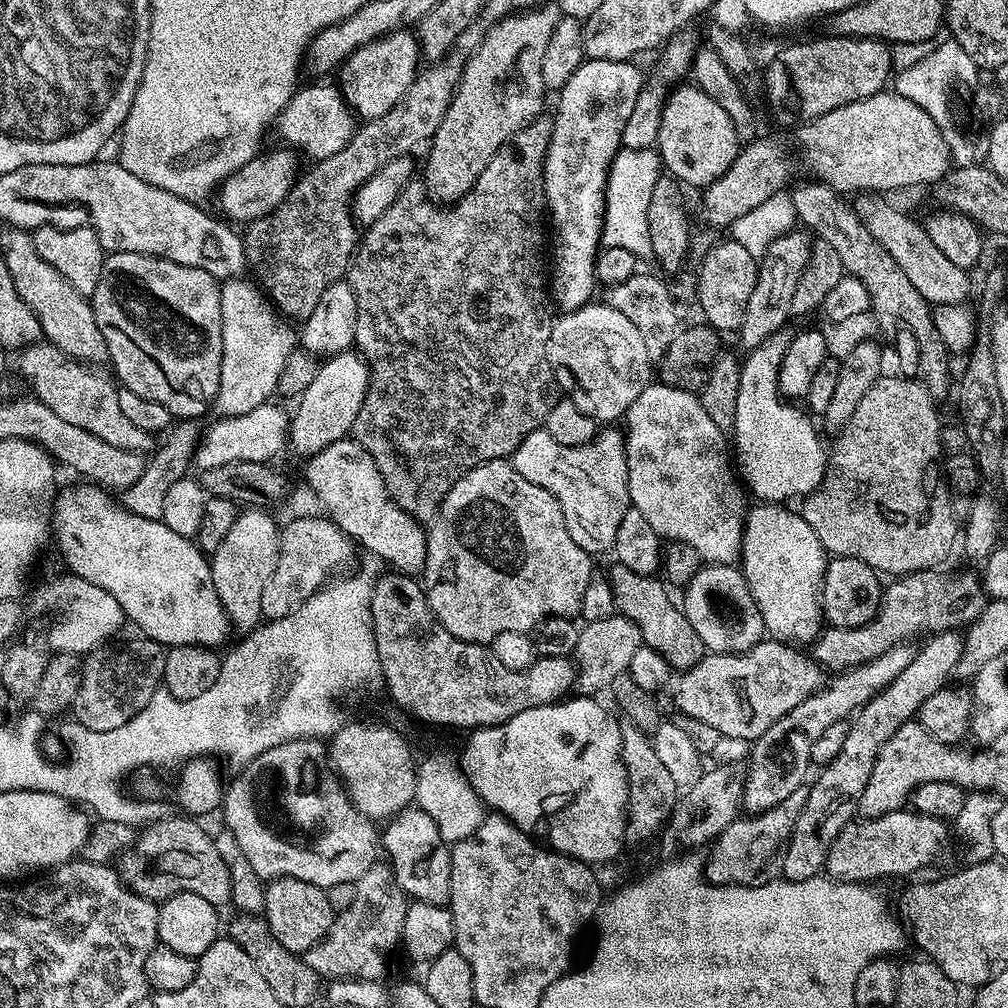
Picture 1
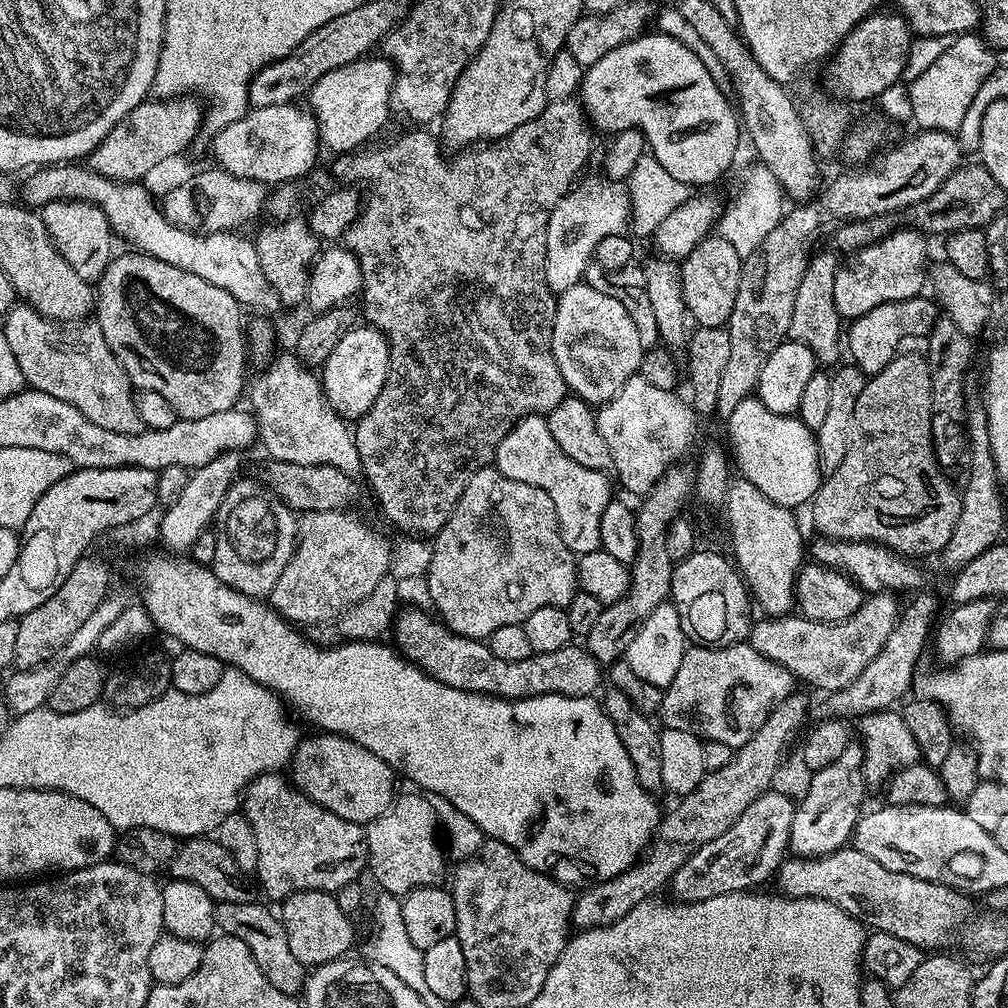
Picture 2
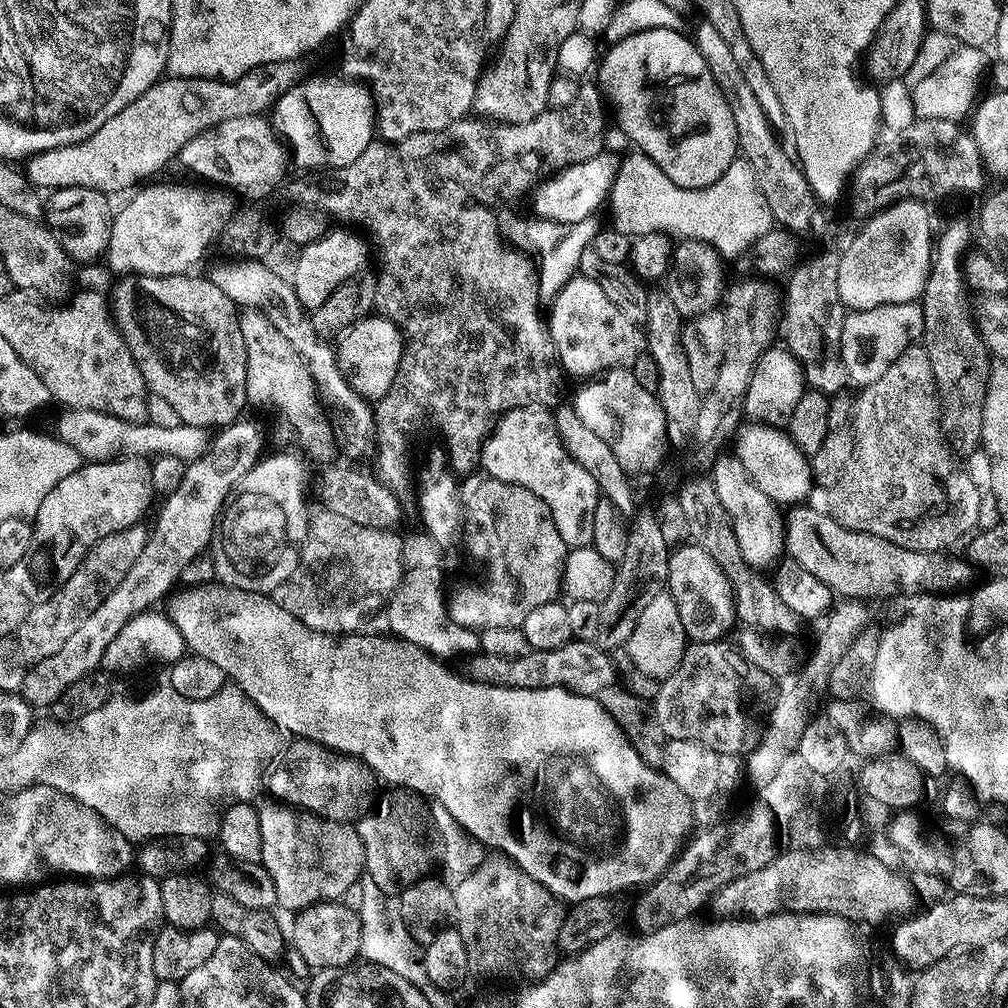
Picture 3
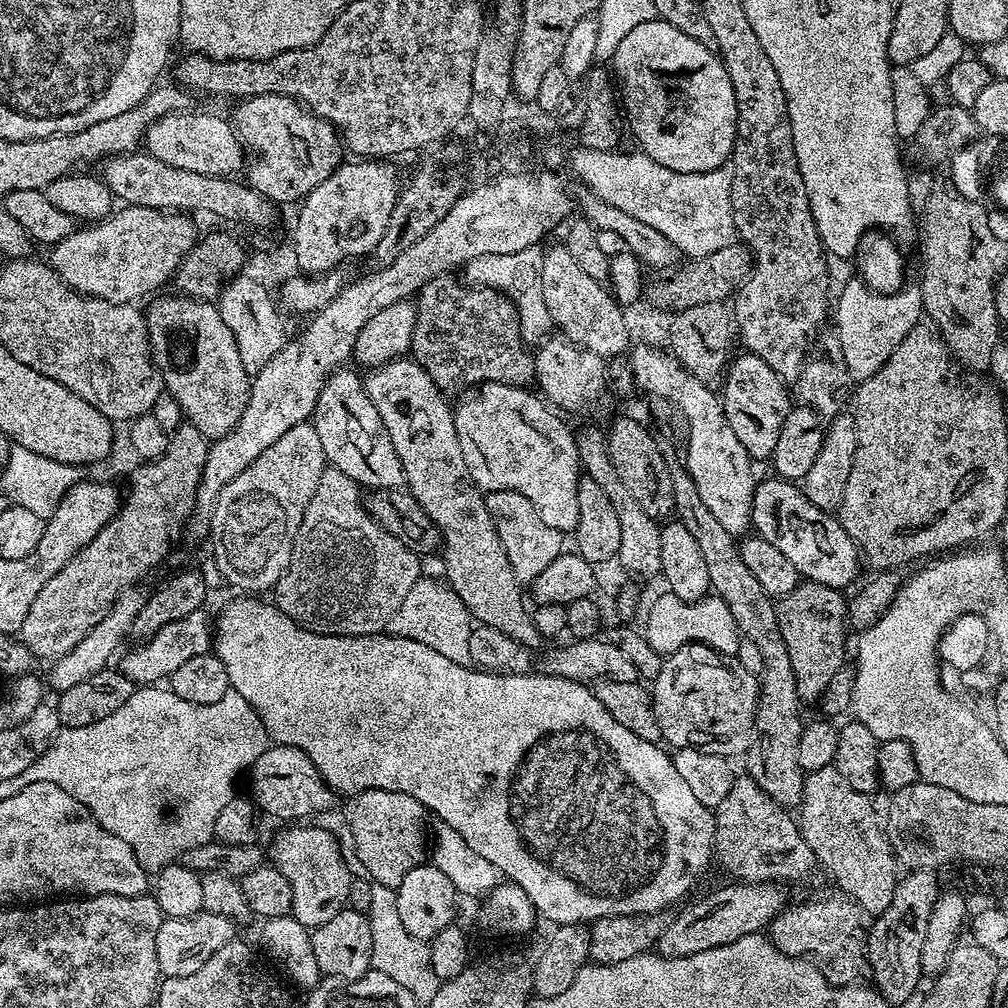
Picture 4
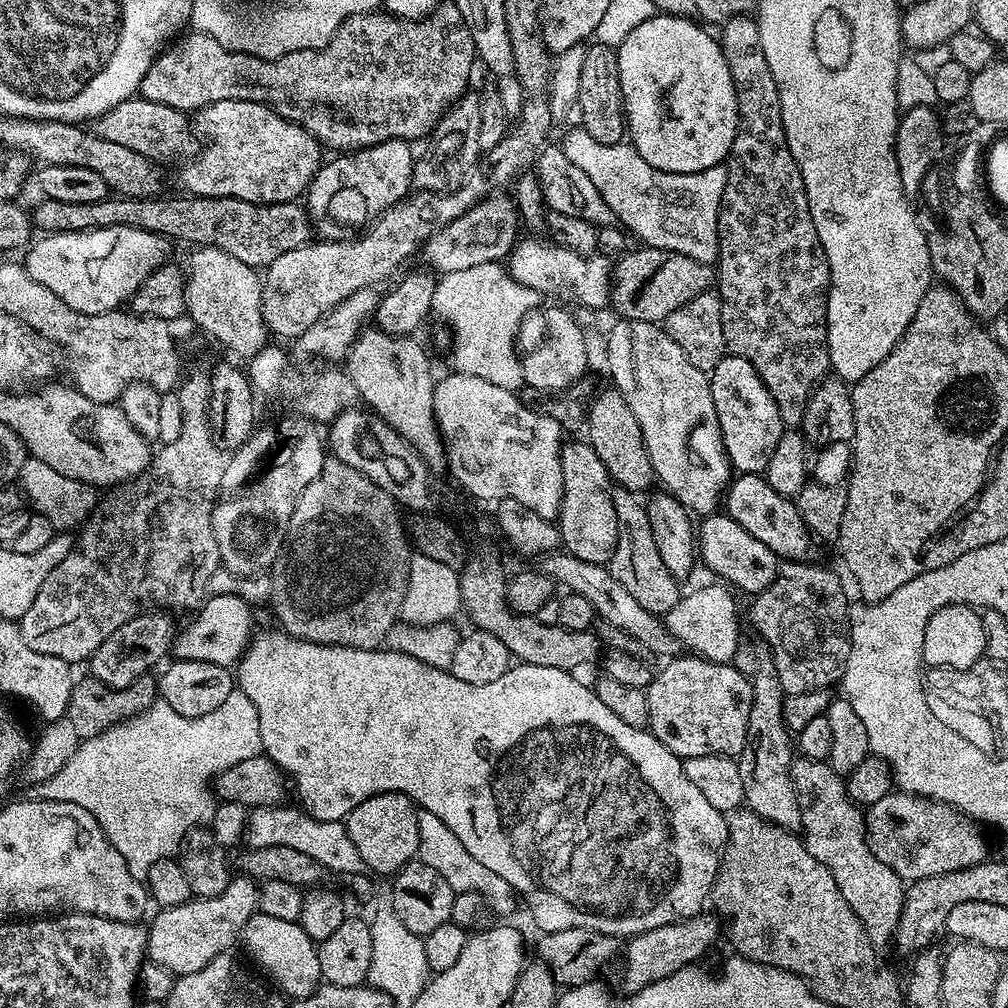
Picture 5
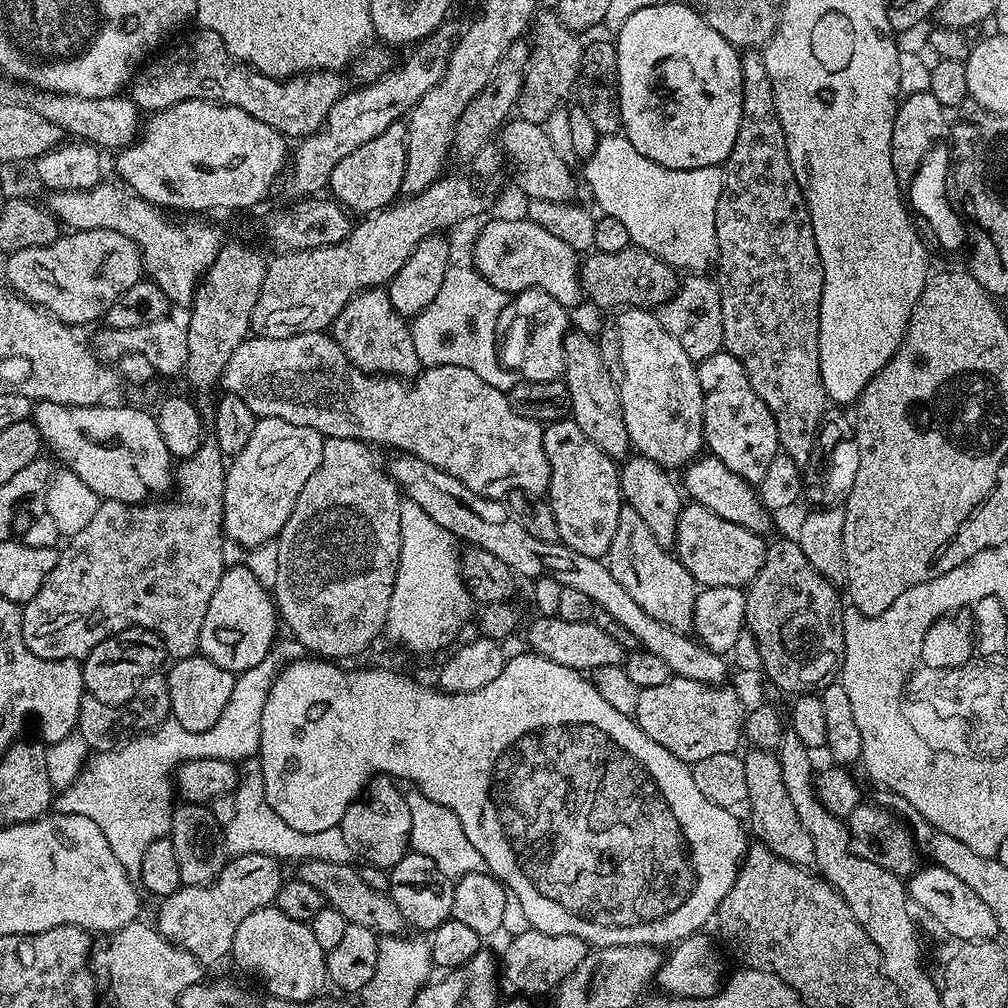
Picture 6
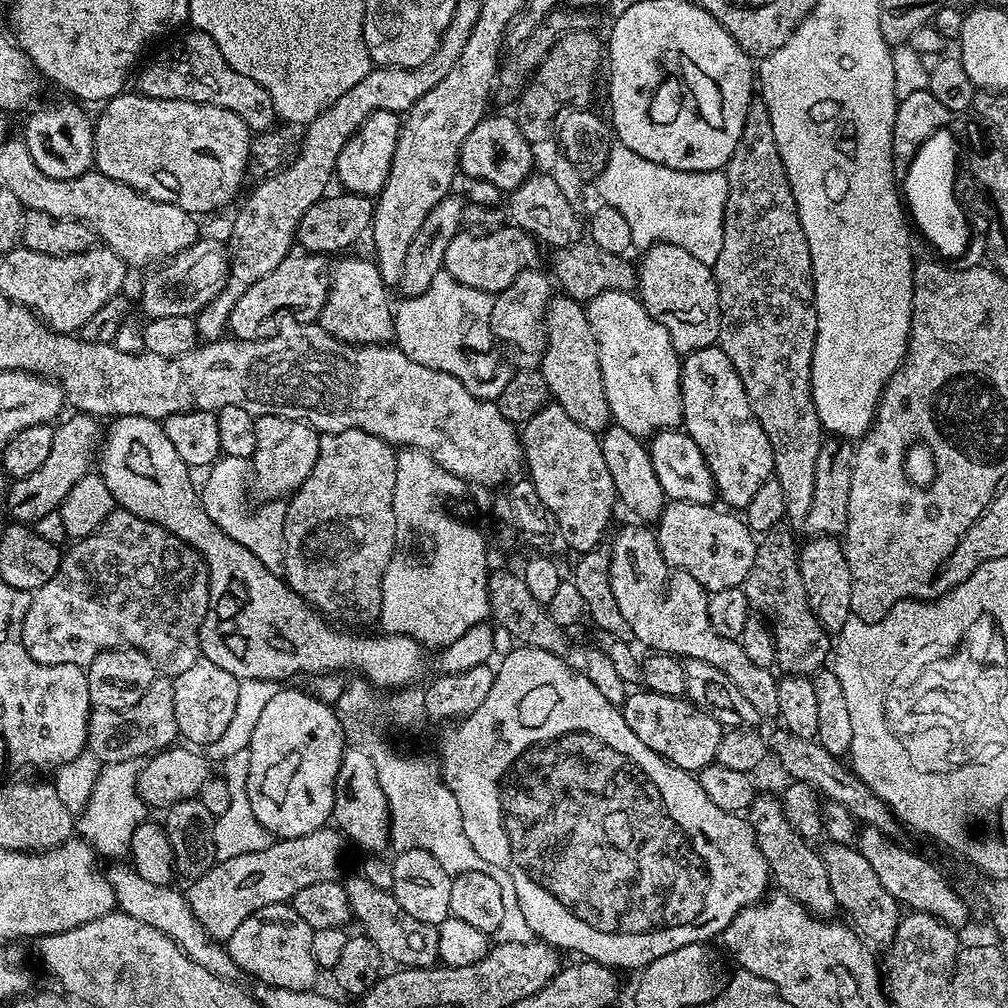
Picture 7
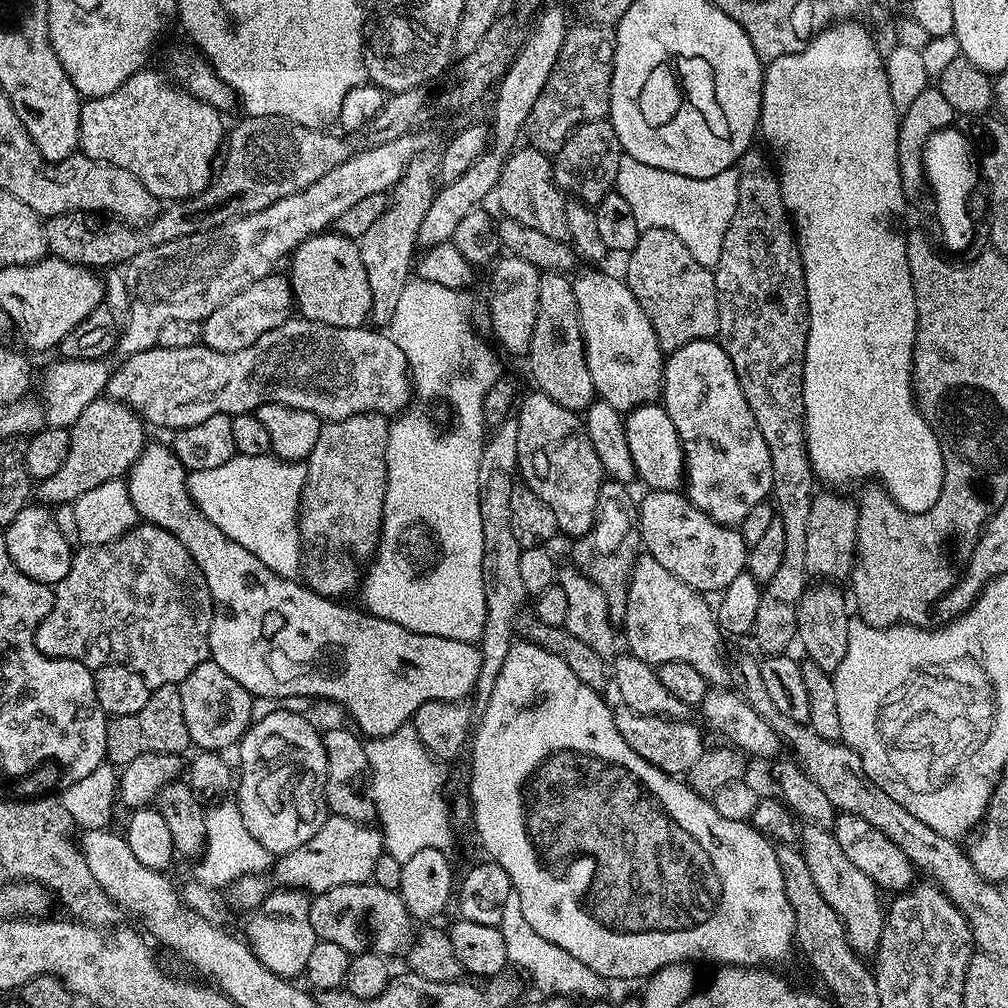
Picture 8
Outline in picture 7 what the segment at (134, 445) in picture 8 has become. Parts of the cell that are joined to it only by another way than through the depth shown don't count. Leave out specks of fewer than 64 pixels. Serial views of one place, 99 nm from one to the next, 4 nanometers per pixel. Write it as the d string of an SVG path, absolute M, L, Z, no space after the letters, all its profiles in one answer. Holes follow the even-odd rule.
M72 414L69 420L63 420L55 425L54 450L50 450L46 462L42 462L42 466L38 466L34 474L26 474L26 478L9 483L8 506L13 521L35 522L38 518L57 511L66 494L74 490L82 477L89 475L91 468L88 467L91 464L93 467L94 453L102 436L101 421L87 414Z

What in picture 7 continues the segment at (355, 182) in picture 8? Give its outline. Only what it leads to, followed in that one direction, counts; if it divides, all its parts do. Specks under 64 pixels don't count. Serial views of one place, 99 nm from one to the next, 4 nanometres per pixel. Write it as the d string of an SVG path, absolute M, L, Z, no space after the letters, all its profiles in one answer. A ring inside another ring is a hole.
M200 238L177 256L169 256L148 274L148 281L140 292L140 304L144 307L145 317L148 320L171 316L194 318L224 289L228 277L228 253L221 241L219 244L216 240Z

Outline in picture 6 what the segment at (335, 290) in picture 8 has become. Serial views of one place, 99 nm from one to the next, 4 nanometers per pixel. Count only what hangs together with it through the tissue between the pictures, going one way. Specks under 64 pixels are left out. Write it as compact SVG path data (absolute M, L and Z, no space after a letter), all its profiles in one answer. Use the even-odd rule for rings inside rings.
M383 287L367 288L350 298L338 318L334 318L330 335L342 354L346 354L346 358L350 358L350 362L364 372L389 378L415 378L422 371L418 350L414 350L409 321L394 310Z

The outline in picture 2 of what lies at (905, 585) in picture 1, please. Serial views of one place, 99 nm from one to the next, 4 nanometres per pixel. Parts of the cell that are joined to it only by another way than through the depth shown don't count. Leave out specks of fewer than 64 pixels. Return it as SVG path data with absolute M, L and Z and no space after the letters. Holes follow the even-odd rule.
M885 590L873 592L861 604L859 610L848 620L842 620L838 624L818 624L814 620L807 620L799 614L786 616L774 616L771 618L760 618L752 625L750 643L754 651L778 662L786 671L791 672L797 681L805 680L816 688L821 688L824 694L831 694L850 686L870 662L882 650L890 630L896 625L898 619L898 607L896 608L897 597Z

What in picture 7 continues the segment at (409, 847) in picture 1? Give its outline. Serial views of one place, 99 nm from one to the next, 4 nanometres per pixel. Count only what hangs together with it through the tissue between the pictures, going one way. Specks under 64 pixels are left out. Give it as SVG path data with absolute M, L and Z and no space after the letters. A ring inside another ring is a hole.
M348 746L344 749L336 775L331 823L349 845L357 844L364 854L380 854L385 851L383 848L389 847L390 817L386 794L382 794L378 770L364 748Z

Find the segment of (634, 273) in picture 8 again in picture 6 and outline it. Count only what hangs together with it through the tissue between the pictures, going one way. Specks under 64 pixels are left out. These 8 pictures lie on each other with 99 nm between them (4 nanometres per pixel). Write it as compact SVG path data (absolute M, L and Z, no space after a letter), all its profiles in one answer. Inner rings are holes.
M685 275L679 281L675 294L665 304L660 305L658 315L662 327L678 341L678 346L682 346L682 350L686 350L686 354L693 362L710 358L715 352L723 349L720 287L716 285L711 275Z

